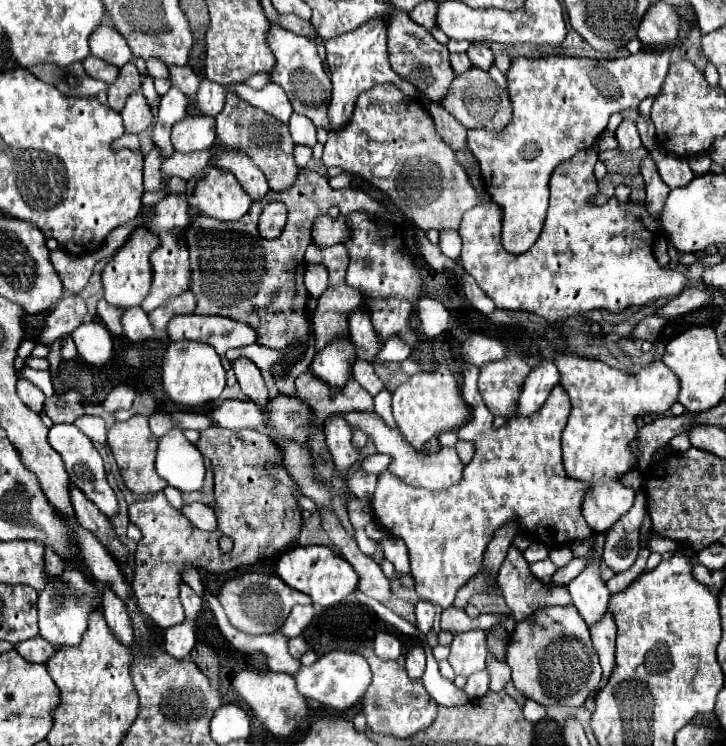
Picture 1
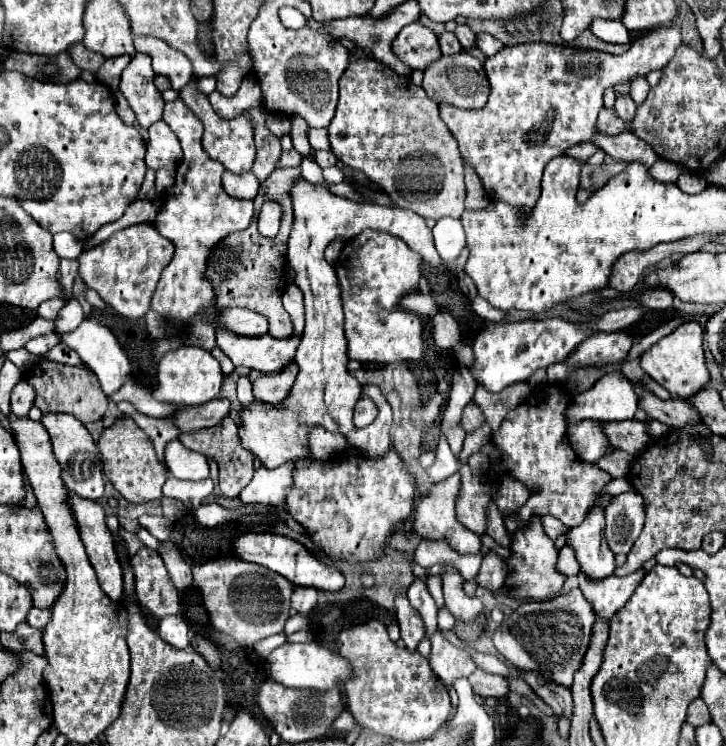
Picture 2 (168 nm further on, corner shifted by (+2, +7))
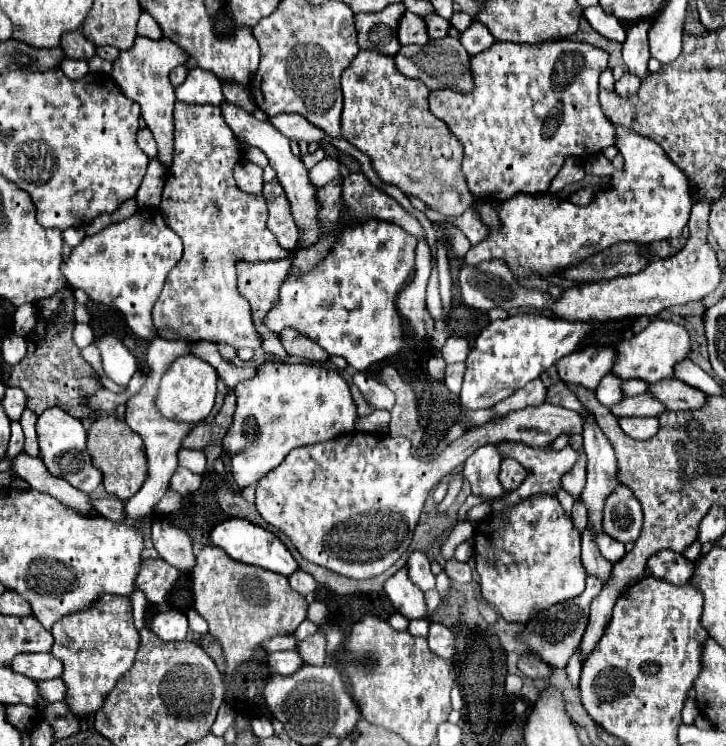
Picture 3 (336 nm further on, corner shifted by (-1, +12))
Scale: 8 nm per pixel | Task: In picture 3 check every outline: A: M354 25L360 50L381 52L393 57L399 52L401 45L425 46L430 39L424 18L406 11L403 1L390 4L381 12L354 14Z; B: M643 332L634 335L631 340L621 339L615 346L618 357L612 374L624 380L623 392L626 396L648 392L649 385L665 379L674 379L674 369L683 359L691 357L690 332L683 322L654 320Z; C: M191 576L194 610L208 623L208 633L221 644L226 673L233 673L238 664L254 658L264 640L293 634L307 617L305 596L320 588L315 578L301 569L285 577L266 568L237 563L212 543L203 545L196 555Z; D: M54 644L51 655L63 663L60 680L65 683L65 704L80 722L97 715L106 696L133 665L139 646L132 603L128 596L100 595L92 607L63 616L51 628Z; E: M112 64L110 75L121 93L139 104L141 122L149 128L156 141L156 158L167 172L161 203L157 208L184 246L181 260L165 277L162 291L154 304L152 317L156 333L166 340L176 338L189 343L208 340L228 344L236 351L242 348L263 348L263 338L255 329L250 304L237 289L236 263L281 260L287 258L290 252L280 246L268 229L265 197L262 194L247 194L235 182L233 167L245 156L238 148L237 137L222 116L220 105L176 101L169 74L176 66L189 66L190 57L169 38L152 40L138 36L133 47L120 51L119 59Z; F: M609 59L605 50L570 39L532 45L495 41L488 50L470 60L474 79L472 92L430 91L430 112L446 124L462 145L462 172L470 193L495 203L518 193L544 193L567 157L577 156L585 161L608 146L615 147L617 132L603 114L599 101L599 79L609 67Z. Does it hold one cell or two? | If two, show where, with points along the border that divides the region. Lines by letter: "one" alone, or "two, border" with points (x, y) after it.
A: two, border (406, 11), (400, 17), (397, 27), (397, 39), (402, 44)
B: two, border (624, 381), (629, 378), (639, 378), (650, 383)
C: two, border (288, 577), (288, 583), (304, 597)
D: one
E: two, border (175, 100), (173, 104), (172, 163), (167, 172)
F: one

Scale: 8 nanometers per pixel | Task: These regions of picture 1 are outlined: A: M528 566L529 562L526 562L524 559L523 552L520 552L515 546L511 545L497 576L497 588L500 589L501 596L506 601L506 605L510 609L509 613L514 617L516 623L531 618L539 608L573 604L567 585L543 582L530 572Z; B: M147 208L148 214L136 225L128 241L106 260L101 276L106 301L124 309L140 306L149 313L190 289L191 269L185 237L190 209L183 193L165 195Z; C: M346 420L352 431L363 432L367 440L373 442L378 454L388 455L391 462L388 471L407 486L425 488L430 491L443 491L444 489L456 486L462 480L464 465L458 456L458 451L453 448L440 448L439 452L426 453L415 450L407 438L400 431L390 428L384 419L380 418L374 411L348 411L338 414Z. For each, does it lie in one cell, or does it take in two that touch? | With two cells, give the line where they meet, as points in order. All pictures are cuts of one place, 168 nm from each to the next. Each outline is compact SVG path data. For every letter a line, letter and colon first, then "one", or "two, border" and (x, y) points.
A: one
B: two, border (138, 225), (149, 230), (157, 239), (156, 247), (149, 254), (150, 285), (140, 305)
C: one

